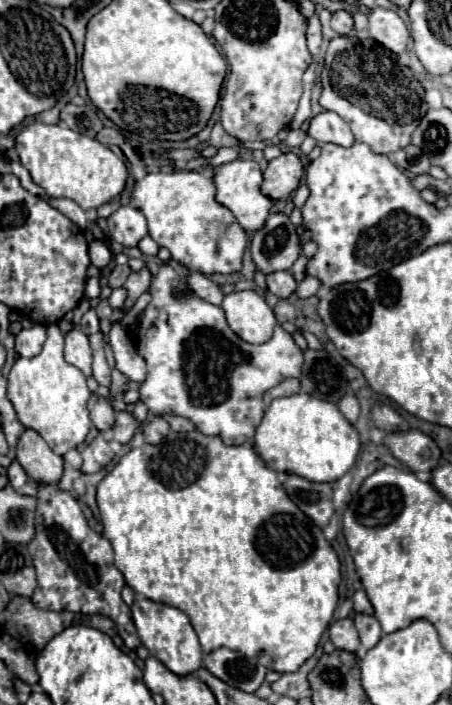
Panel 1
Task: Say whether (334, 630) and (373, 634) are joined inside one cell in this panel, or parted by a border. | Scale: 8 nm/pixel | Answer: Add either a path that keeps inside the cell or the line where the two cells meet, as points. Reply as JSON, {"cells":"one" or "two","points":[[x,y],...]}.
{"cells":"two","points":[[353,617],[355,627],[359,632],[361,649]]}

